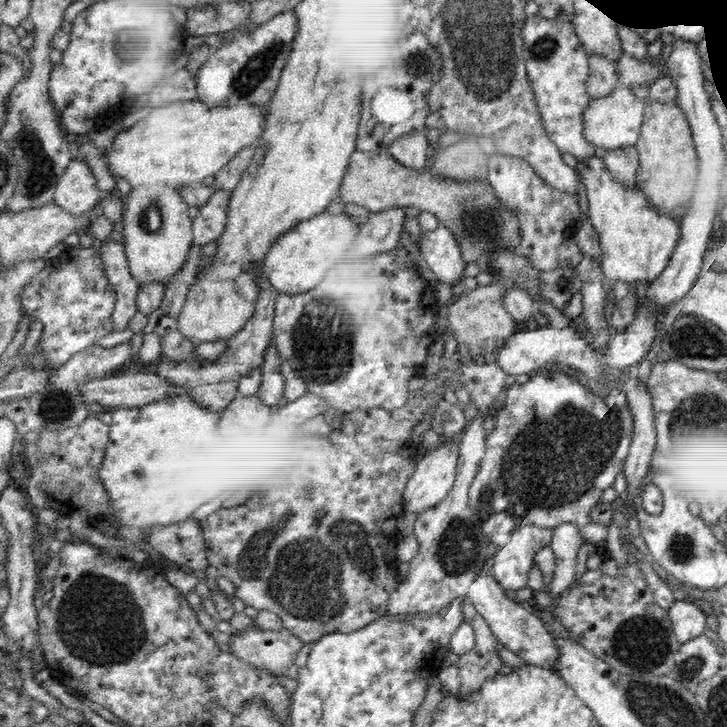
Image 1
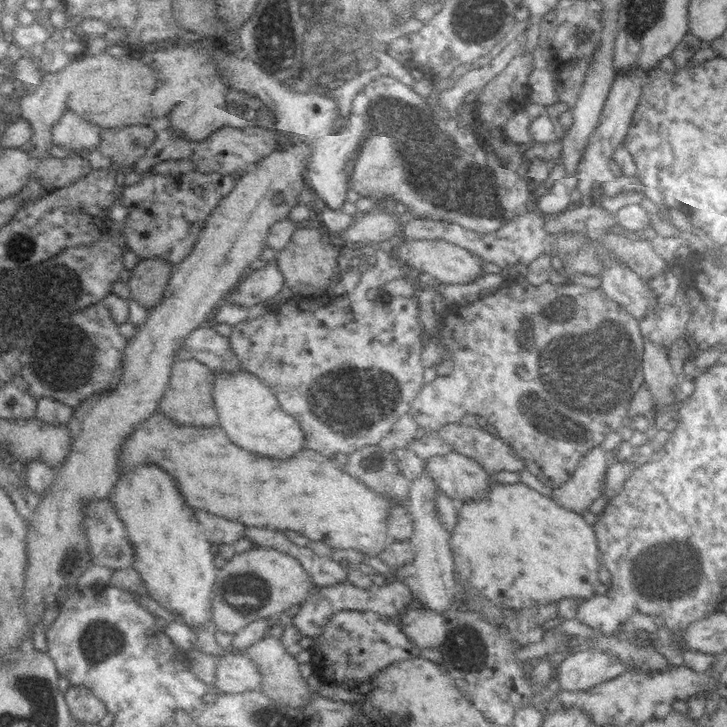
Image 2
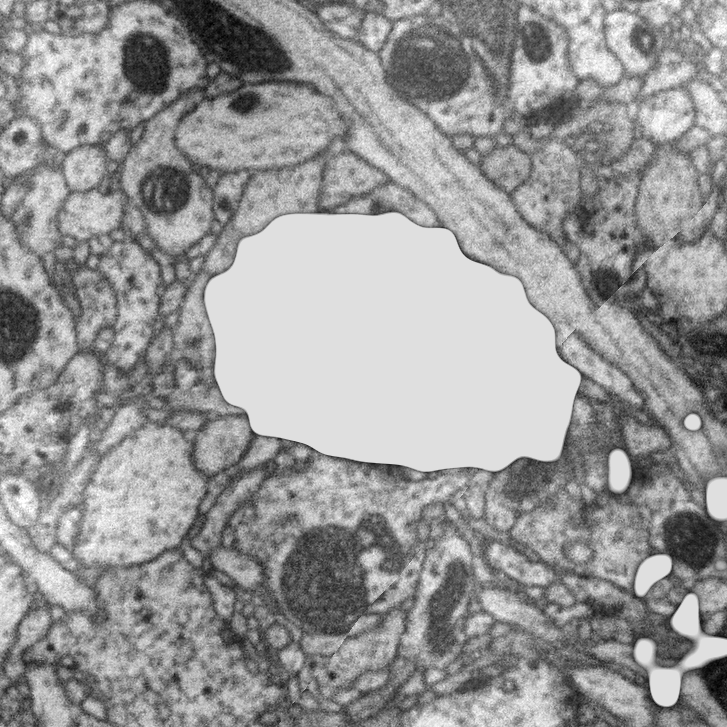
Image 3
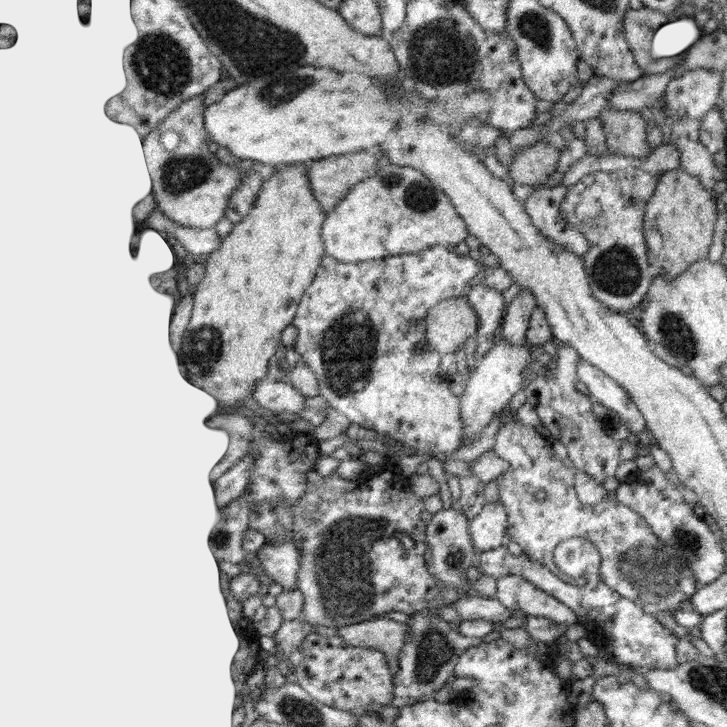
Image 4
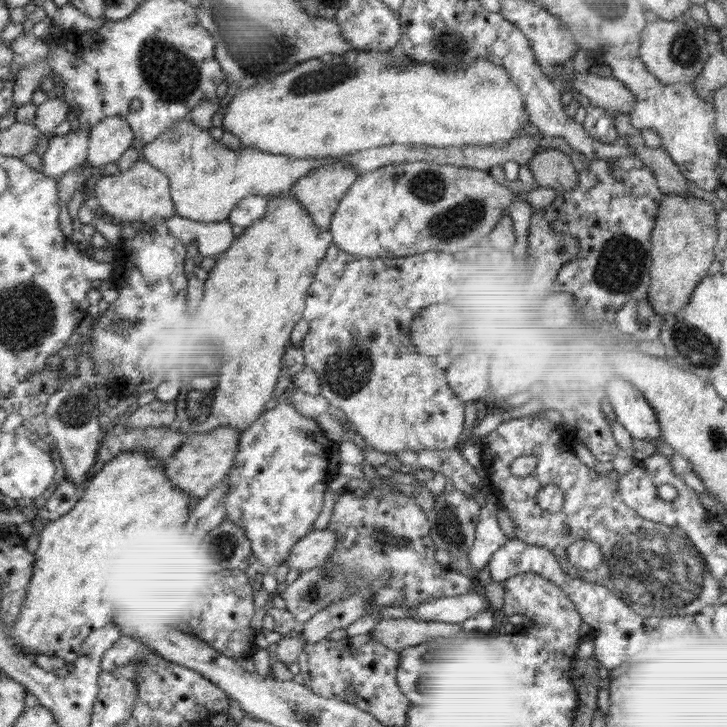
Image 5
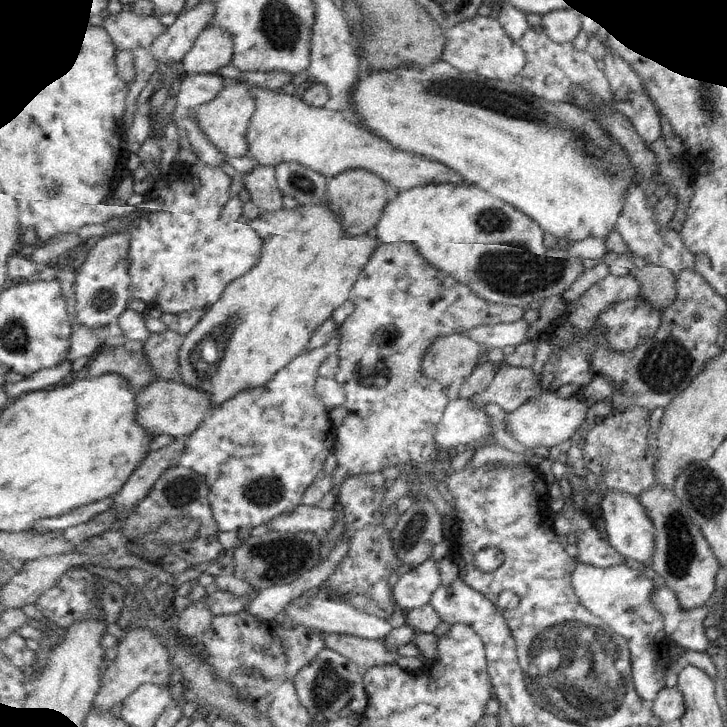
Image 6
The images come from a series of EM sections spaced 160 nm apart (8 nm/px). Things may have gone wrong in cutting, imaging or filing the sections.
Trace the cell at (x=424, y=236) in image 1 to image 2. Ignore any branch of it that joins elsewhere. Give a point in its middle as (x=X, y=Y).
(x=264, y=283)

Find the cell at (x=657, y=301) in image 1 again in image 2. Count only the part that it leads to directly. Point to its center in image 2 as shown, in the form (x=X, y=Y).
(x=304, y=121)

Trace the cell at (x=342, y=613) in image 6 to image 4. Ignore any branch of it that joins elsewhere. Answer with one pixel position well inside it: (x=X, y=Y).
(x=474, y=607)

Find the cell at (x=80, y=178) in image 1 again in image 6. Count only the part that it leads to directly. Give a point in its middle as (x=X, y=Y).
(x=213, y=50)

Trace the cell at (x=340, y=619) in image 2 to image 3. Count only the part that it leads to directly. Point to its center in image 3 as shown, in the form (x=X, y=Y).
(x=99, y=301)

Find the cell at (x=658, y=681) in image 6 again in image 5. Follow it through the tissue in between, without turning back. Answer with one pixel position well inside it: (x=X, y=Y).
(x=714, y=542)

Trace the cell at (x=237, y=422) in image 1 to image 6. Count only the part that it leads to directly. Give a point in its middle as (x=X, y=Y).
(x=180, y=410)

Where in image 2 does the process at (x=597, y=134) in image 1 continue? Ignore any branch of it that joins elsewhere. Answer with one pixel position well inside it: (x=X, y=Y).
(x=71, y=133)

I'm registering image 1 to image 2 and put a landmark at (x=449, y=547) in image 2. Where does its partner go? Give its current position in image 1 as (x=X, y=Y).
(x=166, y=410)

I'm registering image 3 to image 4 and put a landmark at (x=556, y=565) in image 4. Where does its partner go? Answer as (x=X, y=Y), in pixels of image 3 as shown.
(x=563, y=556)

